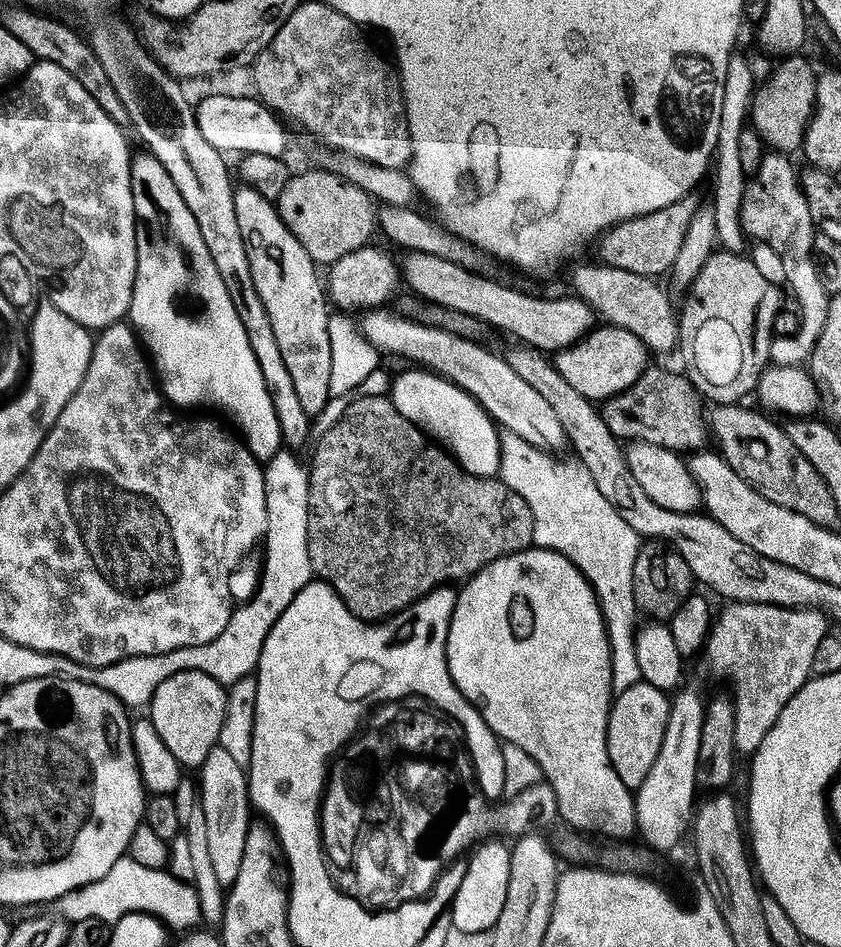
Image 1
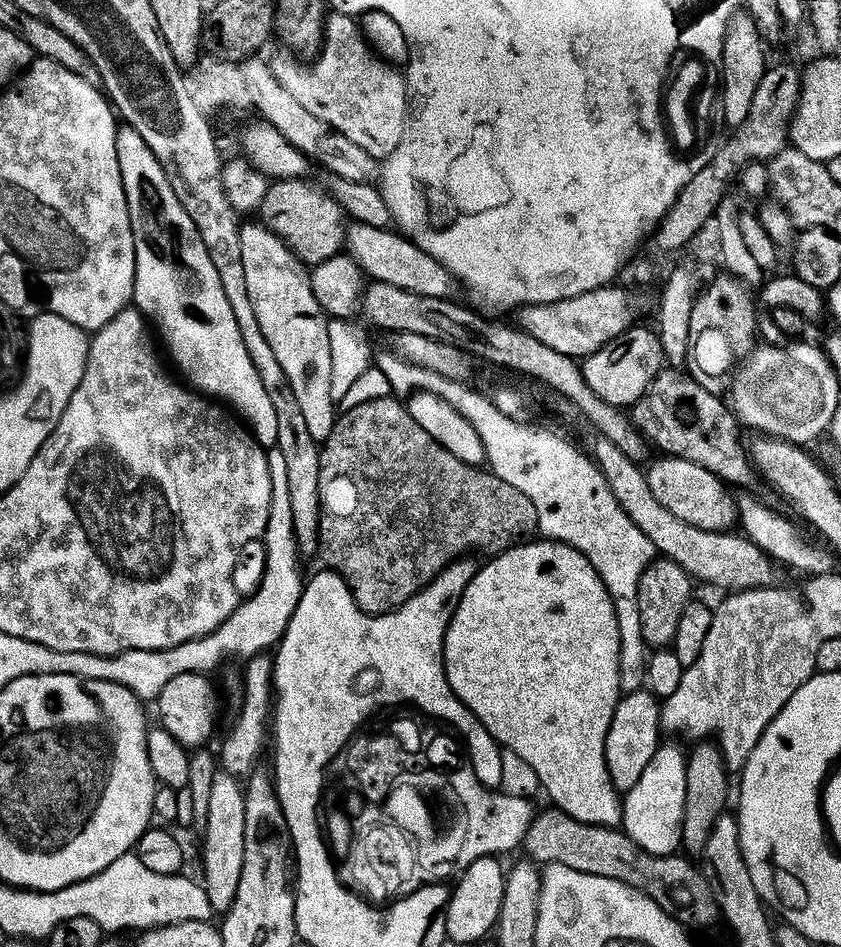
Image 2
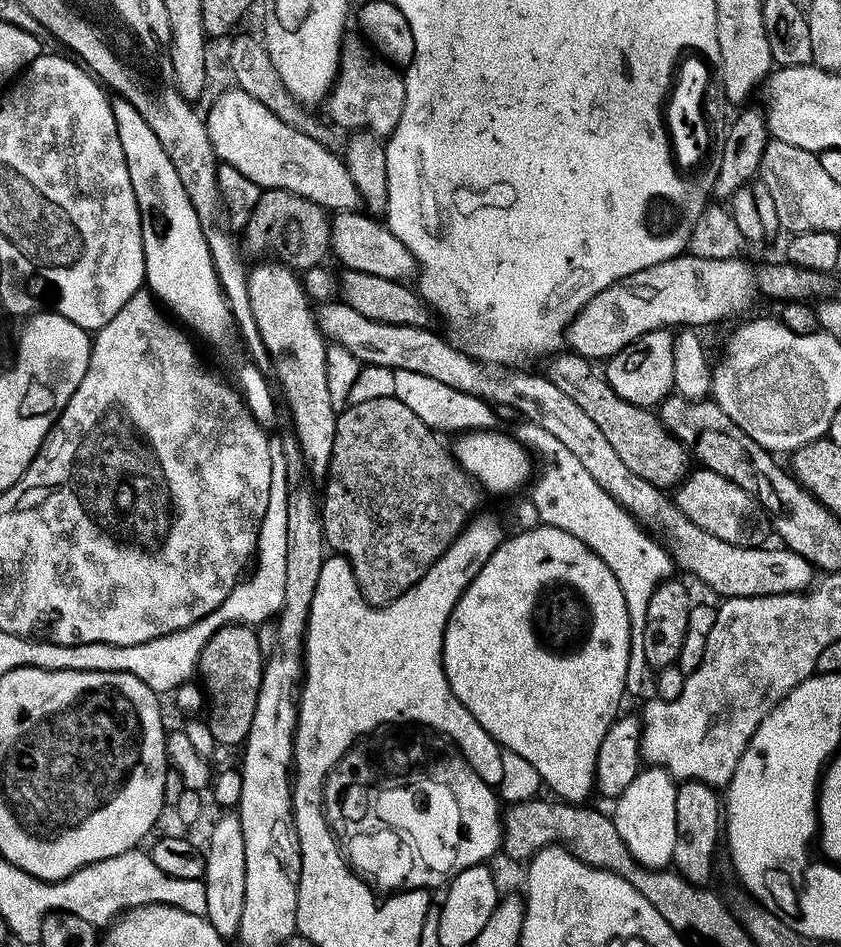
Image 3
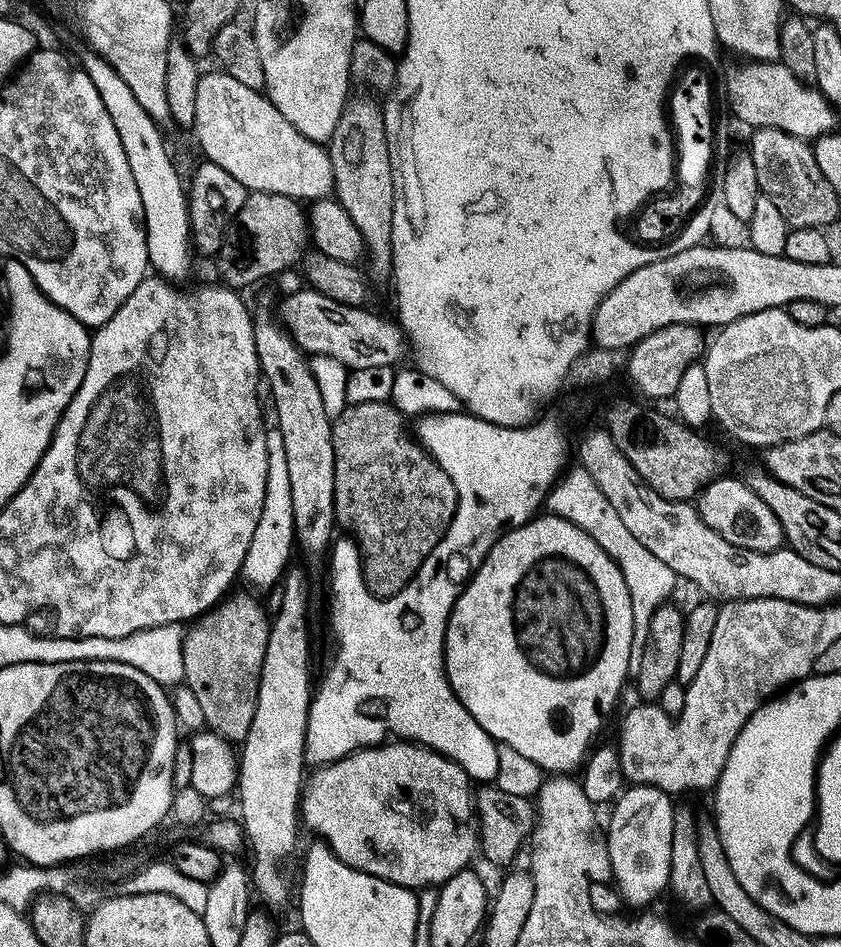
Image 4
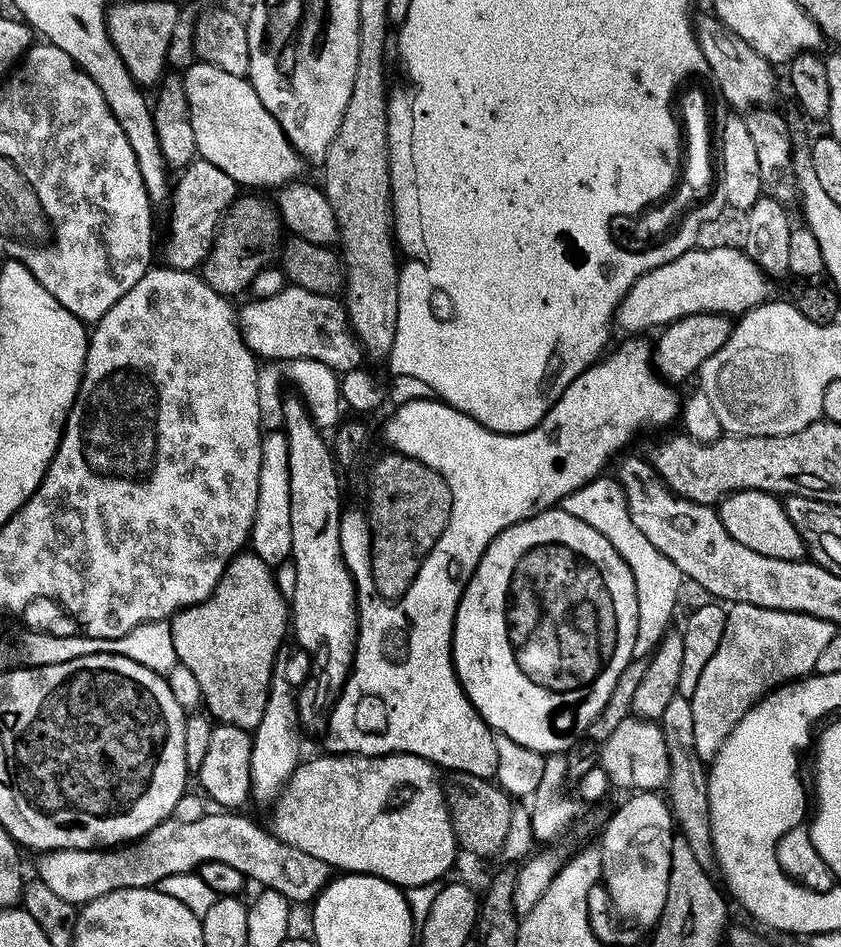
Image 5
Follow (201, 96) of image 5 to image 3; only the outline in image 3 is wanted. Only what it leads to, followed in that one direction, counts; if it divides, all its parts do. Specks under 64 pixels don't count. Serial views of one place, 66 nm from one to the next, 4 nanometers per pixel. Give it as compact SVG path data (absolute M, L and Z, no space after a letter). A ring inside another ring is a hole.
M228 86L216 93L216 101L209 106L208 114L206 113L206 129L212 148L216 151L217 161L238 170L239 174L250 178L261 190L285 188L332 212L350 212L361 207L362 201L354 186L354 180L350 178L343 159L337 153L335 156L331 147L320 145L313 138L300 133L293 125L288 125L262 102L258 102L237 86Z

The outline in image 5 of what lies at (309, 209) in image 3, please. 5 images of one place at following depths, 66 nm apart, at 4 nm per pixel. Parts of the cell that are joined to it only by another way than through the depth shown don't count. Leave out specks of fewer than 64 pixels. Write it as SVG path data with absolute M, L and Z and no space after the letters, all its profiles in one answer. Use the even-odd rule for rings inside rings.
M237 195L223 214L213 239L212 251L204 259L204 281L208 283L210 290L214 290L220 296L236 298L239 292L247 293L255 276L269 267L277 255L278 245L281 243L280 232L282 233L279 215L269 201L267 204L256 196L259 195Z

